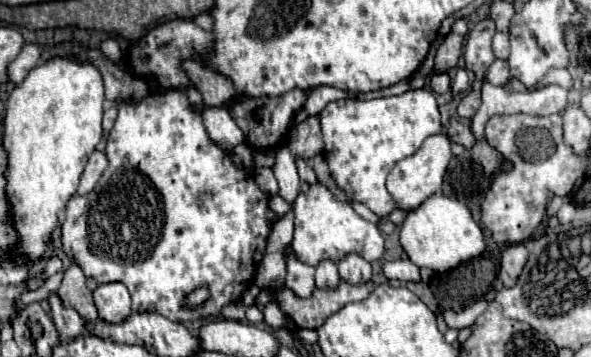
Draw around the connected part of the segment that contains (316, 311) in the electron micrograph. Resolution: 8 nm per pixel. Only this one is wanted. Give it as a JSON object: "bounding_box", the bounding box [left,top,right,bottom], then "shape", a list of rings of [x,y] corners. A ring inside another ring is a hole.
{"bounding_box":[276,282,374,330],"shape":[[[340,282],[336,290],[322,290],[316,288],[310,298],[298,298],[292,290],[284,288],[282,292],[276,294],[276,300],[286,316],[294,320],[298,328],[312,328],[318,330],[324,320],[344,308],[350,302],[364,300],[370,292],[374,290],[374,284],[360,284],[352,286],[348,282]]]}

